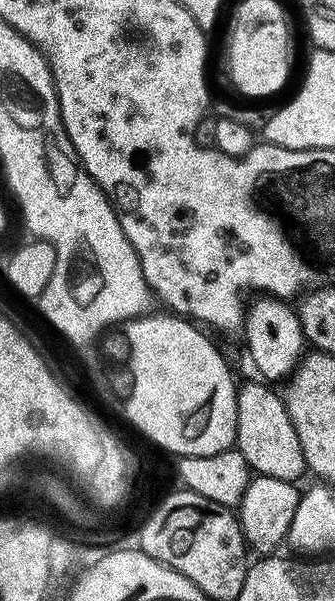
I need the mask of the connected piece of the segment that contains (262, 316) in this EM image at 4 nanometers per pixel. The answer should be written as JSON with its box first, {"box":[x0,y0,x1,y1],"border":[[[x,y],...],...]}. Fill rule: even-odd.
{"box":[244,296,308,384],"border":[[[258,296],[254,303],[249,303],[244,314],[244,335],[246,350],[267,383],[278,384],[289,379],[299,362],[304,357],[308,343],[302,325],[298,319],[297,309],[289,301],[273,296]]]}

